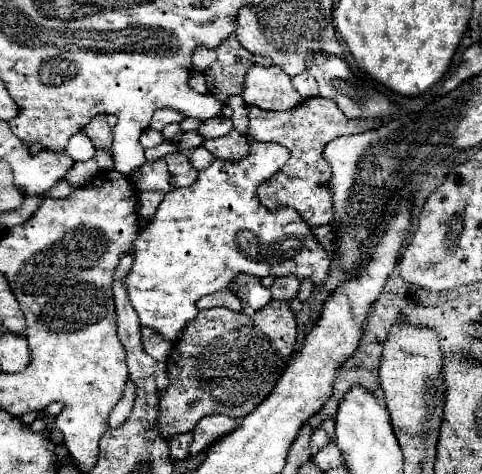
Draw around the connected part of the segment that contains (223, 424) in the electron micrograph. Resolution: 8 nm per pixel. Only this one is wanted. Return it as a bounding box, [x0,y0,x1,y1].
[189,416,238,456]

